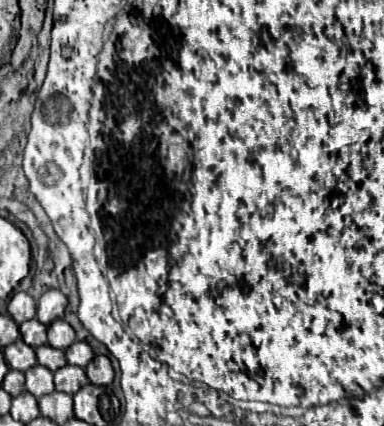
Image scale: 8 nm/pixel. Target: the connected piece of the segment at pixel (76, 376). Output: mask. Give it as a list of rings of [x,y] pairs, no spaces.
[[[67,364],[59,370],[55,370],[53,374],[55,374],[55,390],[65,392],[65,394],[75,394],[81,386],[85,386],[89,382],[85,370],[79,368],[79,366]]]

